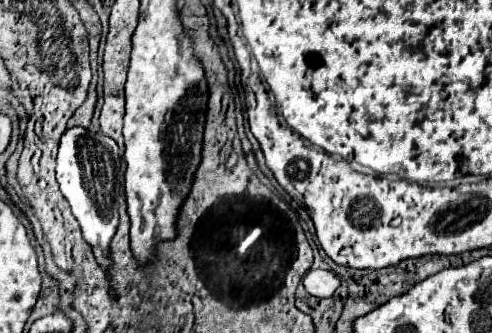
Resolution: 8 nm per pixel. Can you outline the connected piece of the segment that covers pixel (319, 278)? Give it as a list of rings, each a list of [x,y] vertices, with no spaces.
[[[309,270],[303,278],[303,286],[309,296],[329,298],[339,288],[341,280],[331,270]]]

